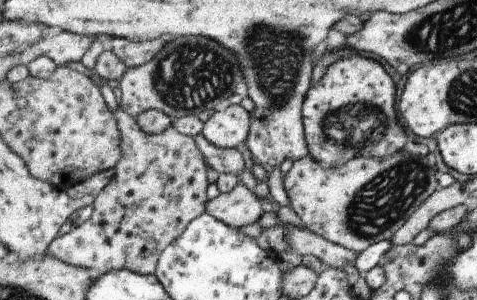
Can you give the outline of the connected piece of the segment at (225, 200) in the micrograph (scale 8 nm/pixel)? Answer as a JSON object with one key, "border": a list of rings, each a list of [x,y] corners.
{"border":[[[241,183],[231,193],[221,193],[213,199],[208,205],[207,212],[234,228],[259,223],[267,213],[258,195],[244,183]]]}

